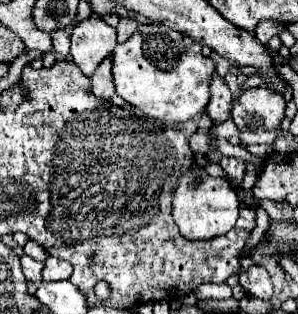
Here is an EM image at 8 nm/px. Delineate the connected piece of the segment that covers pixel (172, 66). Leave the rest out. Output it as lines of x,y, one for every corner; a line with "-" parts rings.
139,24
137,32
113,50
113,80
117,94
137,106
143,114
165,122
187,122
205,110
213,72
215,64
209,56
201,54
201,44
195,44
195,40
175,32
173,28
163,28
163,24

